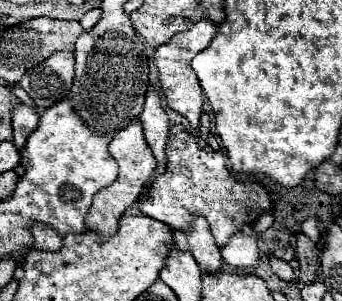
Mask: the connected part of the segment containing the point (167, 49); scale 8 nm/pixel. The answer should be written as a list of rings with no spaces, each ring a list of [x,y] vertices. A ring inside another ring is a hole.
[[[201,20],[191,30],[177,34],[167,44],[163,44],[155,50],[155,64],[157,64],[157,70],[159,70],[161,90],[167,98],[167,106],[171,110],[179,112],[181,116],[185,116],[193,128],[199,126],[199,116],[201,116],[201,106],[203,106],[203,90],[201,90],[201,86],[197,82],[197,76],[191,68],[191,60],[197,52],[201,52],[203,48],[207,48],[211,44],[215,34],[217,34],[217,26],[213,22]]]

